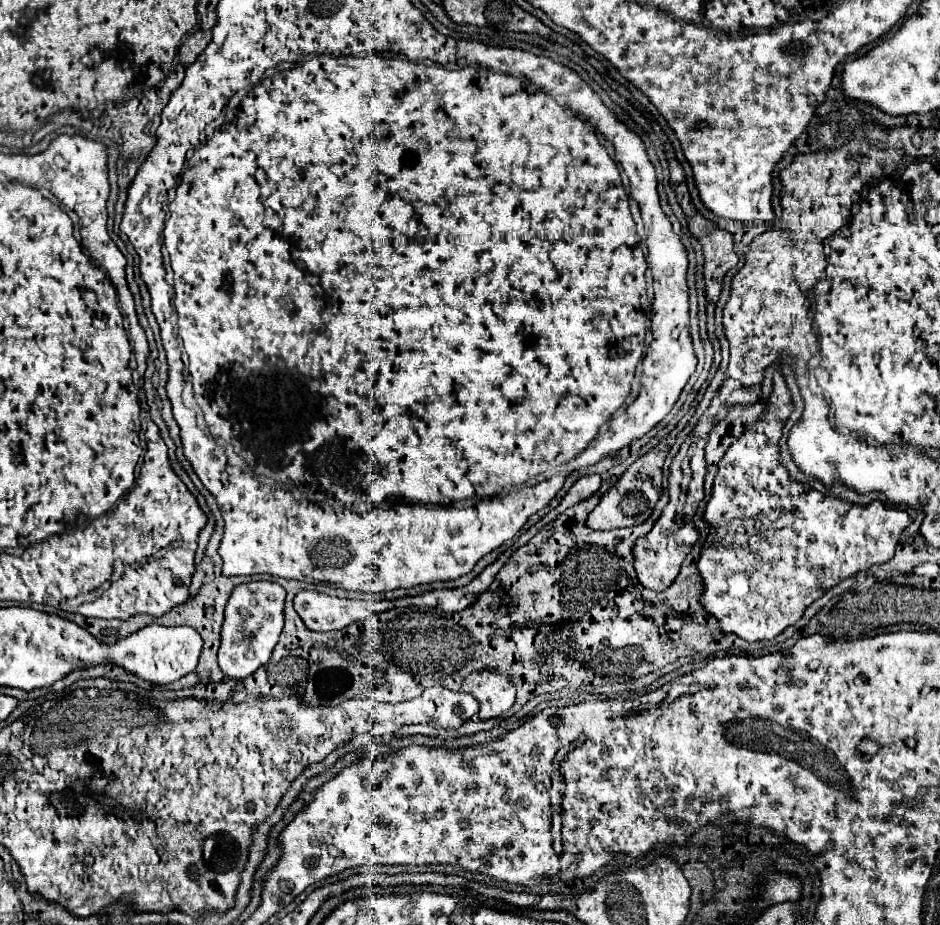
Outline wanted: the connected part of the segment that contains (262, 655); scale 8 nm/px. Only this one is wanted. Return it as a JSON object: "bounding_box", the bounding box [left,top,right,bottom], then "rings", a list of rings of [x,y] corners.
{"bounding_box":[217,582,285,682],"rings":[[[249,582],[231,592],[225,606],[225,622],[221,628],[221,646],[217,654],[217,662],[225,678],[239,682],[267,664],[283,630],[283,604],[285,590],[277,582]]]}

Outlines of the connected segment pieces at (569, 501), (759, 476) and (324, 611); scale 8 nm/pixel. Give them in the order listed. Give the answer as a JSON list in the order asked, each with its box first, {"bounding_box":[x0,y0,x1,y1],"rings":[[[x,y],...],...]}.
[{"bounding_box":[553,474,601,516],"rings":[[[597,474],[579,478],[579,480],[577,480],[577,482],[575,482],[575,484],[569,488],[569,492],[565,494],[565,498],[563,498],[561,506],[559,506],[559,508],[555,508],[553,516],[557,516],[557,514],[559,514],[563,508],[575,506],[575,504],[579,504],[581,500],[585,500],[585,498],[593,496],[593,494],[599,490],[599,486],[601,486],[601,476],[597,476]]]},{"bounding_box":[697,372,911,642],"rings":[[[775,372],[773,392],[761,420],[747,428],[743,436],[729,446],[719,462],[715,486],[705,508],[705,520],[711,524],[711,530],[697,562],[699,574],[705,582],[701,602],[707,612],[719,620],[723,632],[733,632],[747,642],[775,638],[787,626],[795,624],[803,616],[803,610],[821,598],[825,590],[859,570],[891,560],[901,530],[911,524],[907,512],[887,508],[877,500],[867,506],[853,506],[837,498],[827,498],[821,492],[791,480],[785,468],[779,466],[777,448],[777,440],[781,438],[781,430],[791,410],[791,394],[781,374]]]},{"bounding_box":[293,590,377,632],"rings":[[[301,590],[293,598],[295,612],[309,630],[331,632],[349,626],[351,622],[365,620],[377,612],[377,602],[369,600],[343,600],[321,594],[317,590]]]}]

